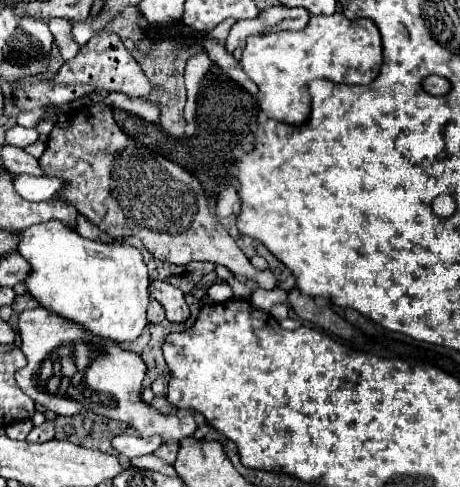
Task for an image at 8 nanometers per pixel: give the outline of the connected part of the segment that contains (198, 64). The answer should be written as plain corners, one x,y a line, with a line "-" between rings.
196,54
186,64
186,90
188,90
188,102
184,108
184,120
186,122
194,122
200,84
204,80
208,68
210,68
210,58
206,54

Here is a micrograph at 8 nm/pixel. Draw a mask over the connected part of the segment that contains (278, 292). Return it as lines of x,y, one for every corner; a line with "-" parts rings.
257,288
252,294
252,305
266,313
270,313
272,306
276,303
287,303
288,292
281,288
267,291

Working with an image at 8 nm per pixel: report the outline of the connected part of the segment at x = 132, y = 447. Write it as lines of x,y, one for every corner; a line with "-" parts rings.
120,434
112,440
112,446
126,458
136,458
136,456
146,456
146,454
154,454
160,446
164,444
164,440
160,440
160,436
152,436
148,440
140,438
140,436
132,436
132,434

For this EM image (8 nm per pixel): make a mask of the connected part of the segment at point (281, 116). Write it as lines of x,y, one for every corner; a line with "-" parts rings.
342,12
332,16
310,16
310,22
300,32
272,32
262,36
250,36
244,46
244,54
240,60
244,72
256,82
260,88
258,102
264,114
272,120
280,120
292,126
304,124
310,116
310,96
308,96
308,82
316,78
326,78
334,82
348,82
348,84
370,84
382,66
382,38
374,22
368,18
348,20

